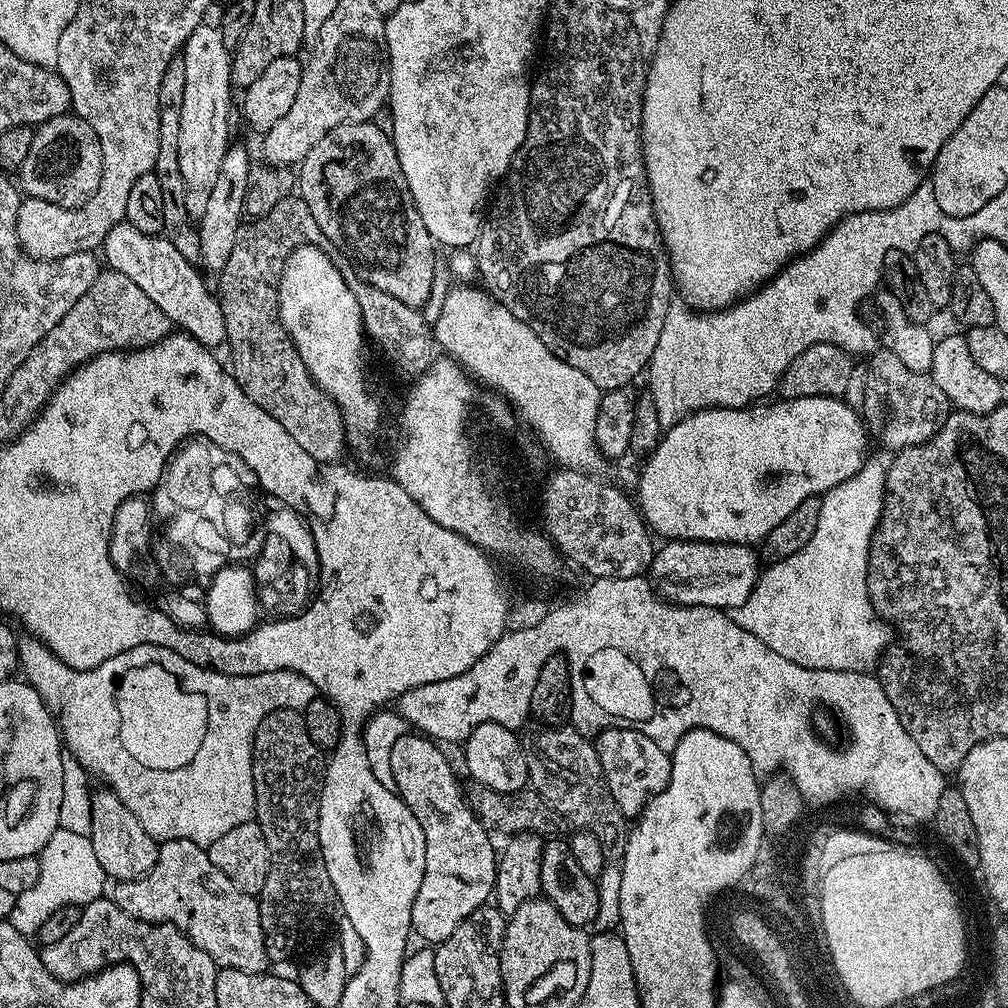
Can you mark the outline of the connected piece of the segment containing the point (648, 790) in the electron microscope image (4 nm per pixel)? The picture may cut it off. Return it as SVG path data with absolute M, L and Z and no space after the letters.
M605 728L595 737L594 743L606 774L606 786L610 786L610 794L614 794L614 802L618 802L624 816L639 817L642 800L636 796L657 796L668 785L672 773L671 755L638 728Z

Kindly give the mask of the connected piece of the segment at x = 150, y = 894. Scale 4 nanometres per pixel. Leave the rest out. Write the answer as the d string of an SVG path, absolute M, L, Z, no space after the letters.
M165 840L152 871L136 880L121 880L110 888L118 910L151 924L173 924L185 932L220 968L267 973L270 967L264 945L257 897L246 894L210 862L207 851L189 840Z

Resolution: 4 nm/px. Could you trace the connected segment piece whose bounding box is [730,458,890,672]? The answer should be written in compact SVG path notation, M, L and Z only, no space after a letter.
M868 458L849 480L824 493L814 538L802 550L790 554L790 558L769 563L761 571L750 598L742 606L731 609L732 620L742 630L750 630L774 654L782 654L782 658L790 658L790 662L803 668L866 672L877 667L890 643L890 628L872 609L868 597L868 551L882 514L887 473L885 461Z

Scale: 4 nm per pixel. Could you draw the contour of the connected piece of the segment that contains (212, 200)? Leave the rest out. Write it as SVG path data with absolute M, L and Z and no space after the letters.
M236 142L229 143L226 154L222 158L222 170L218 174L218 182L214 182L214 190L210 190L210 198L206 201L206 211L198 221L200 234L199 263L204 264L205 269L203 268L203 271L205 273L219 274L223 272L226 262L230 258L230 250L234 250L238 230L246 216L244 199L248 189L249 167L250 161L248 161L247 150Z

